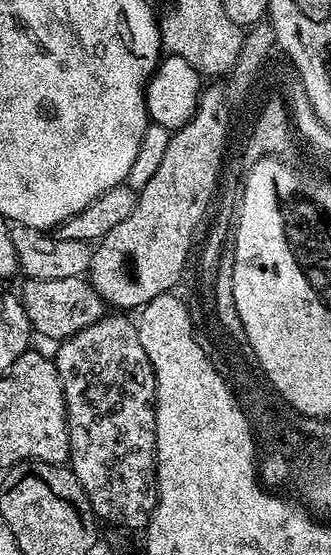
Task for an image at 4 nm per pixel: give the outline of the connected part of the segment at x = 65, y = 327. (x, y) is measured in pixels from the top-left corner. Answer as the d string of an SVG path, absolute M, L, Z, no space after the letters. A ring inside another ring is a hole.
M85 276L50 280L26 279L24 283L25 285L19 288L19 295L29 319L30 329L37 331L38 328L47 339L53 340L52 342L60 342L79 334L79 330L91 326L103 315L103 301Z

